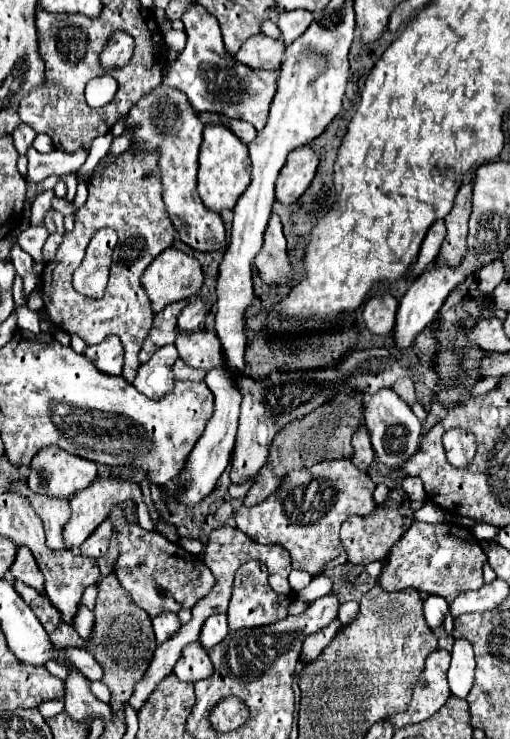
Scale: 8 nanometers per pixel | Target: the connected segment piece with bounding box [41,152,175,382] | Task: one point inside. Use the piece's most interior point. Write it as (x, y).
(126, 196)

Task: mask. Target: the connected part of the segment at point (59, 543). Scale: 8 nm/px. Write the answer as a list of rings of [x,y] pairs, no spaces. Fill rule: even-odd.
[[[17,478],[15,482],[11,482],[11,490],[21,492],[31,502],[33,510],[37,512],[37,516],[43,522],[47,546],[53,548],[53,550],[65,550],[61,530],[63,530],[63,526],[65,526],[65,522],[69,520],[69,514],[71,514],[69,500],[33,494],[27,486],[27,478]]]

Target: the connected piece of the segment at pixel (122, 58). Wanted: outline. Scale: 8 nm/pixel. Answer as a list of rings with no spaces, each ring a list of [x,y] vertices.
[[[115,30],[111,34],[111,38],[107,40],[99,62],[107,70],[115,70],[115,68],[127,66],[131,62],[131,58],[133,58],[133,50],[135,50],[133,38],[127,32],[123,32],[123,30]]]

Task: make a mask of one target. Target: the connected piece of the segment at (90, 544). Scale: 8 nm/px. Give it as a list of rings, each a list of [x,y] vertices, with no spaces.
[[[105,520],[83,544],[81,544],[81,556],[87,556],[87,558],[93,558],[93,560],[99,560],[105,556],[107,548],[109,548],[109,540],[111,540],[111,526],[109,526],[109,520]]]

